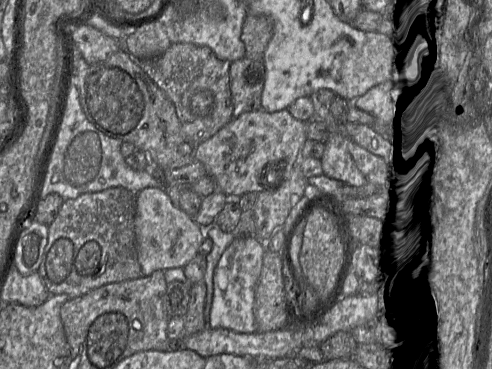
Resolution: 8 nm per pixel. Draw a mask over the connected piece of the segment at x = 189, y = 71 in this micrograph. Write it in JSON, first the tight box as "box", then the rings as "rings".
{"box":[135,43,234,148],"rings":[[[173,43],[157,57],[135,61],[174,104],[183,137],[195,148],[234,118],[230,85],[231,62],[220,59],[209,47],[192,43]]]}

